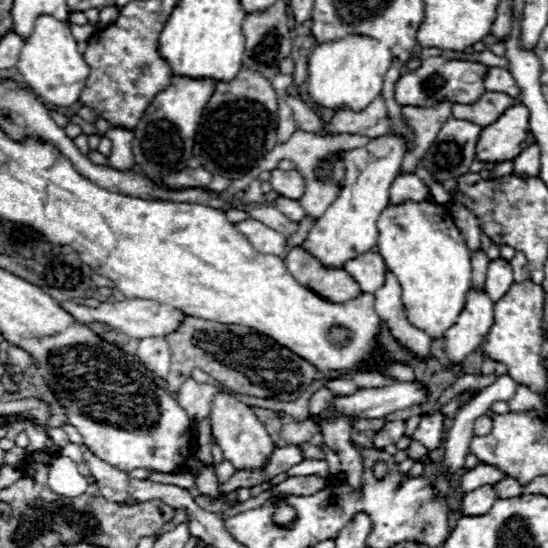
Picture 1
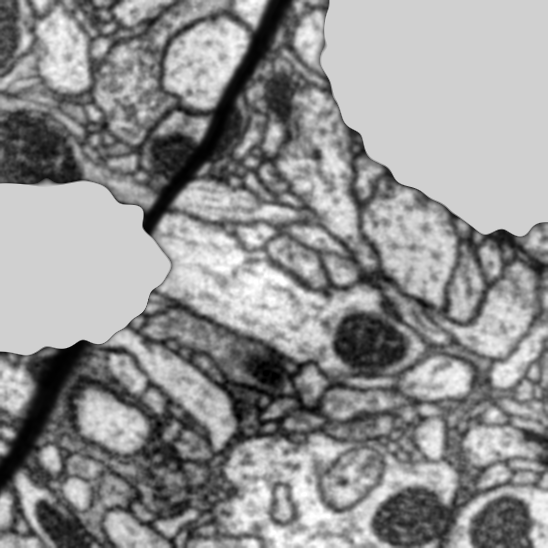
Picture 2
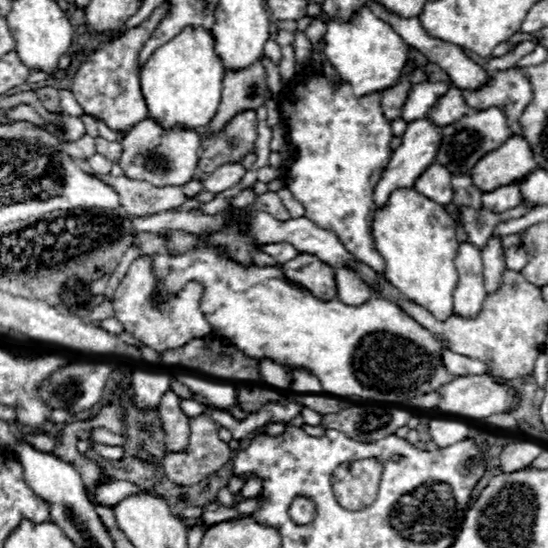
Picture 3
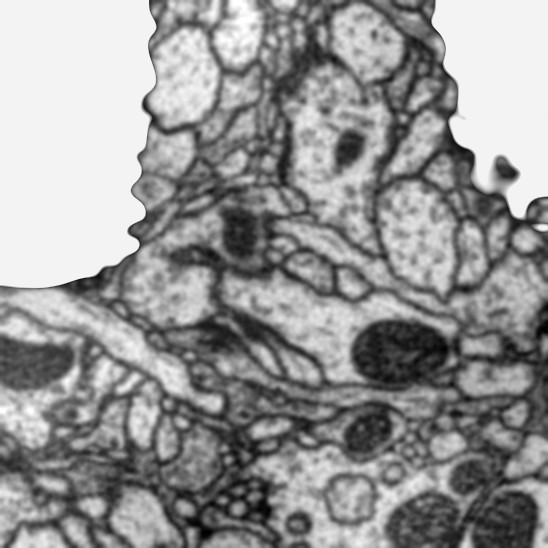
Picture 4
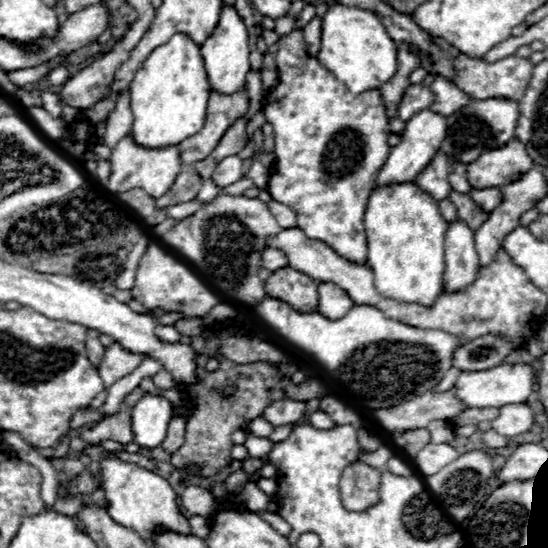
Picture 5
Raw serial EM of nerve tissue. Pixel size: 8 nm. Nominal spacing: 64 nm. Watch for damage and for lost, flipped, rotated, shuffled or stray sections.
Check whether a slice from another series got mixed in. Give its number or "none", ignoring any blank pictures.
none

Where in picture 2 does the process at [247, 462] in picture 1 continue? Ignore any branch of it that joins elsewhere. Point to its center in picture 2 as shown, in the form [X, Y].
[210, 406]

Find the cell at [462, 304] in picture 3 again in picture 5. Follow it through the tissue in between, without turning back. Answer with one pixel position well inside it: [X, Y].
[463, 262]

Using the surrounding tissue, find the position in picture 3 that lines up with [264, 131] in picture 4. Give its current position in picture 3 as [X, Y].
[262, 139]

